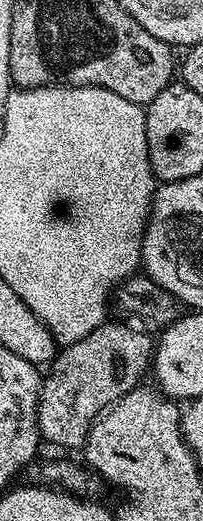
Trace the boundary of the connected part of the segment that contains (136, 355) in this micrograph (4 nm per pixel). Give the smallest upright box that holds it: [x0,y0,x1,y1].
[37,321,155,448]

